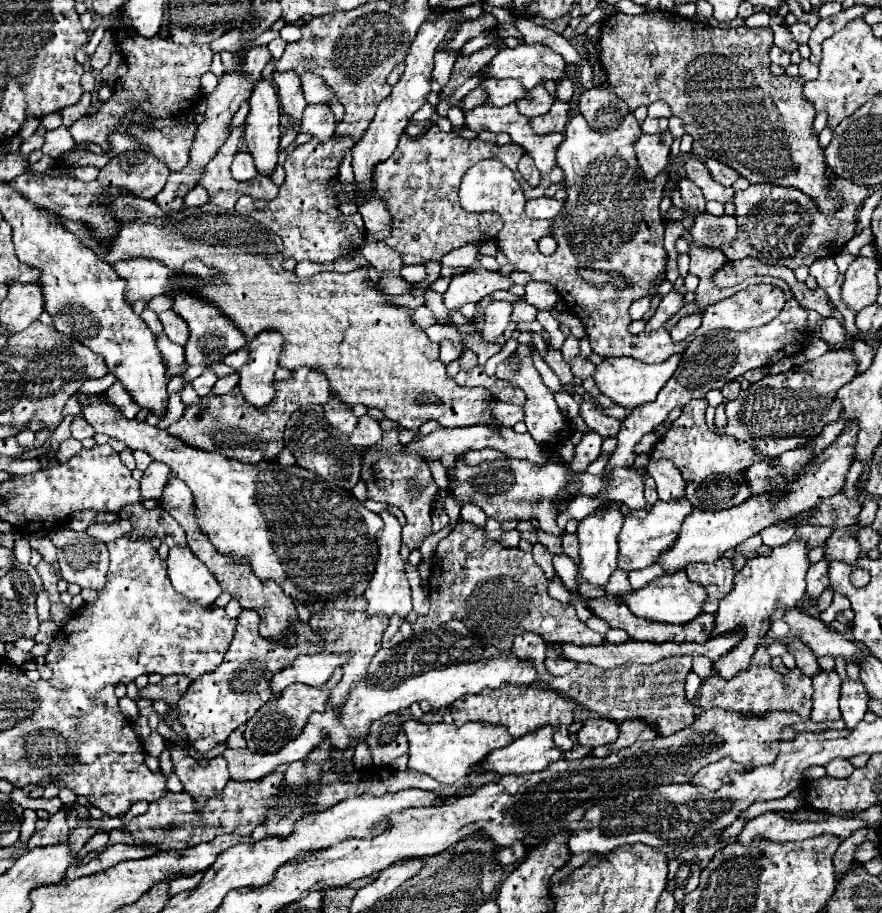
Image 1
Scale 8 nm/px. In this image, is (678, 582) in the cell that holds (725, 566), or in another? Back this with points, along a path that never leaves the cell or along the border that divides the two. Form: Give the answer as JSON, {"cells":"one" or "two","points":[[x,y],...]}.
{"cells":"two","points":[[685,570],[690,580],[693,580],[694,582],[701,584],[701,587],[704,587],[707,590],[707,600],[706,603],[703,605],[703,613]]}

